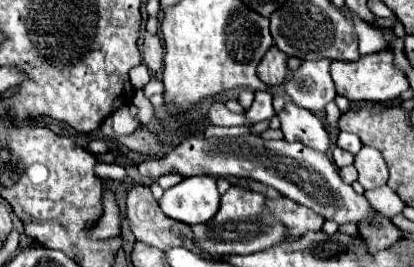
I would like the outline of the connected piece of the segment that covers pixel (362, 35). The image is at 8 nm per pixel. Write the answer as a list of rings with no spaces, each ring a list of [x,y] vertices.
[[[354,16],[354,24],[356,24],[358,40],[360,40],[360,54],[374,54],[378,50],[386,50],[386,42],[378,28],[362,22],[358,16]]]

